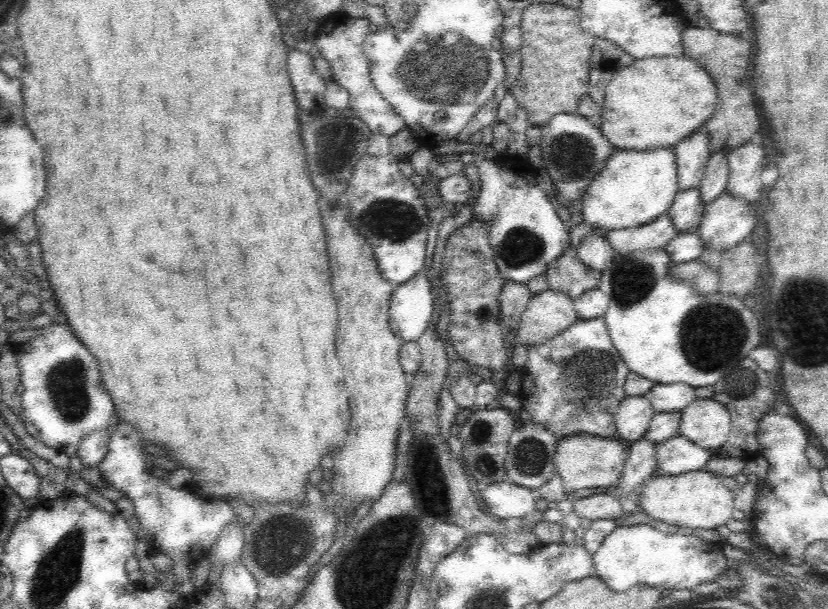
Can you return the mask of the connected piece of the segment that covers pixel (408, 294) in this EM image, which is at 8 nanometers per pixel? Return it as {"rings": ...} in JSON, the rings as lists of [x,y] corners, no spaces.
{"rings":[[[416,272],[408,282],[398,285],[393,292],[391,302],[389,304],[389,324],[390,329],[401,338],[403,342],[417,341],[417,339],[425,332],[425,329],[435,321],[437,314],[436,296],[432,295],[430,282],[426,278],[424,272]]]}

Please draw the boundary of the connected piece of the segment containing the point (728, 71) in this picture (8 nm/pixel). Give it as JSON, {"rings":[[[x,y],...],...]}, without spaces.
{"rings":[[[689,26],[683,32],[684,54],[699,62],[716,84],[718,102],[713,115],[704,123],[709,136],[711,152],[730,154],[734,148],[746,144],[760,130],[760,114],[755,99],[748,63],[752,54],[752,44],[740,35],[724,34],[713,28]]]}

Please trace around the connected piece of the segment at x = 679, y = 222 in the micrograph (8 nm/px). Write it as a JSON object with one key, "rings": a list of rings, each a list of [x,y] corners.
{"rings":[[[699,188],[680,190],[668,209],[672,222],[678,232],[698,232],[706,202],[701,197]]]}

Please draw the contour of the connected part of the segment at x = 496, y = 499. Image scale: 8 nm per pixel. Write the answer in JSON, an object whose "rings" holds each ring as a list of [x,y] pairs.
{"rings":[[[505,481],[489,484],[481,491],[488,512],[497,518],[513,519],[517,522],[530,517],[540,497],[537,489],[529,489],[519,484],[508,484]]]}

